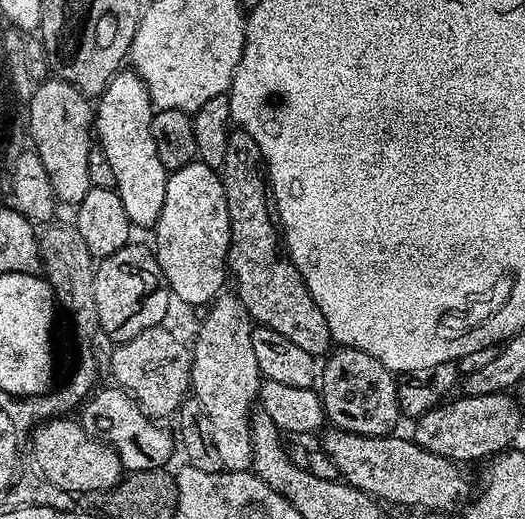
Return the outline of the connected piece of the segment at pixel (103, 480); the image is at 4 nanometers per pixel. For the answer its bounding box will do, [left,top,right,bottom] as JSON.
[29,416,125,496]

